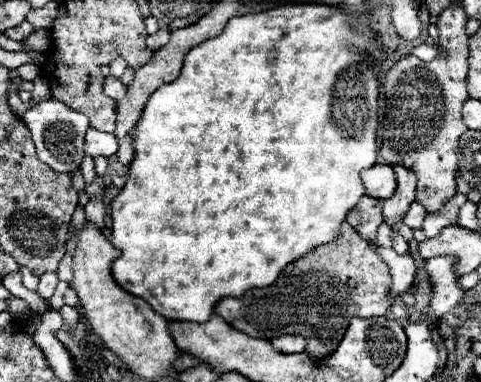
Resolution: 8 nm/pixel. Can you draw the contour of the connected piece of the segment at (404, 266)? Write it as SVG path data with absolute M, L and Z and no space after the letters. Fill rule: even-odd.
M374 240L368 242L368 246L388 264L390 274L392 274L392 288L394 288L394 300L398 300L398 294L408 292L412 282L414 282L414 258L410 254L398 256L392 248L384 248L380 244L376 244Z

